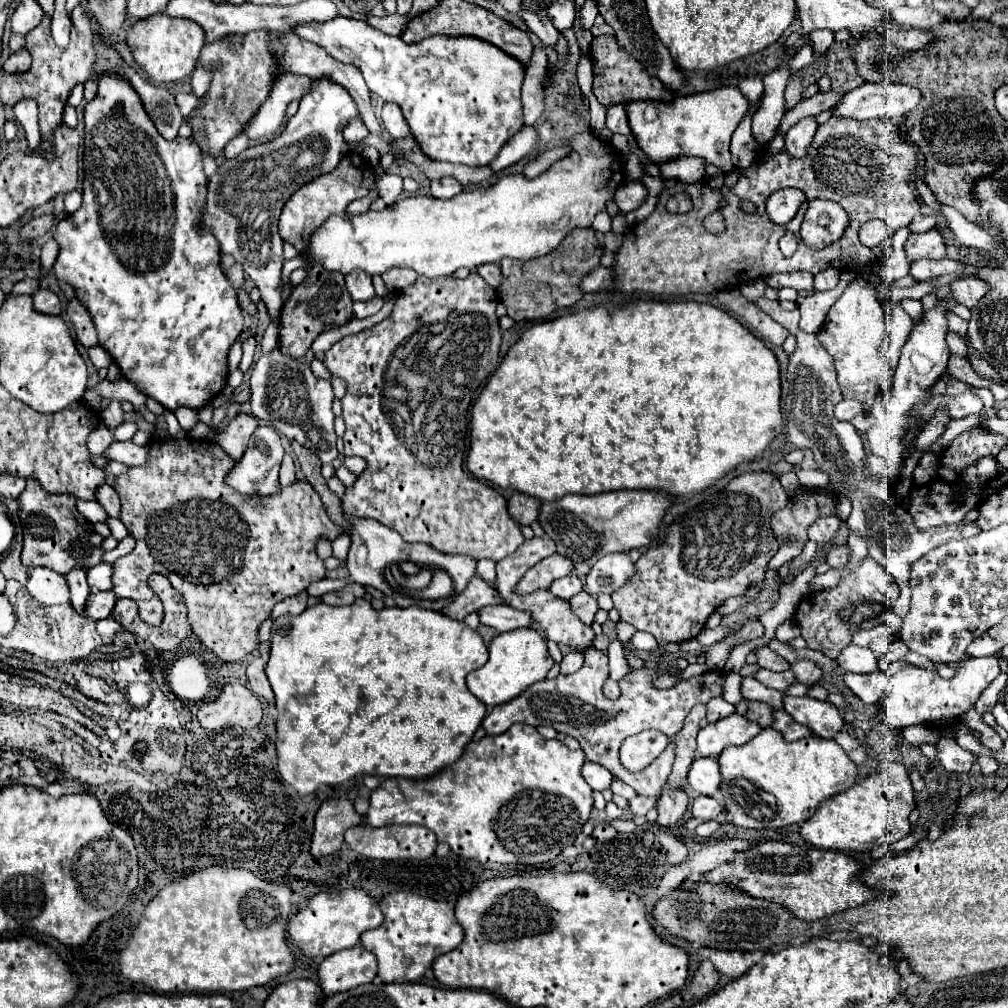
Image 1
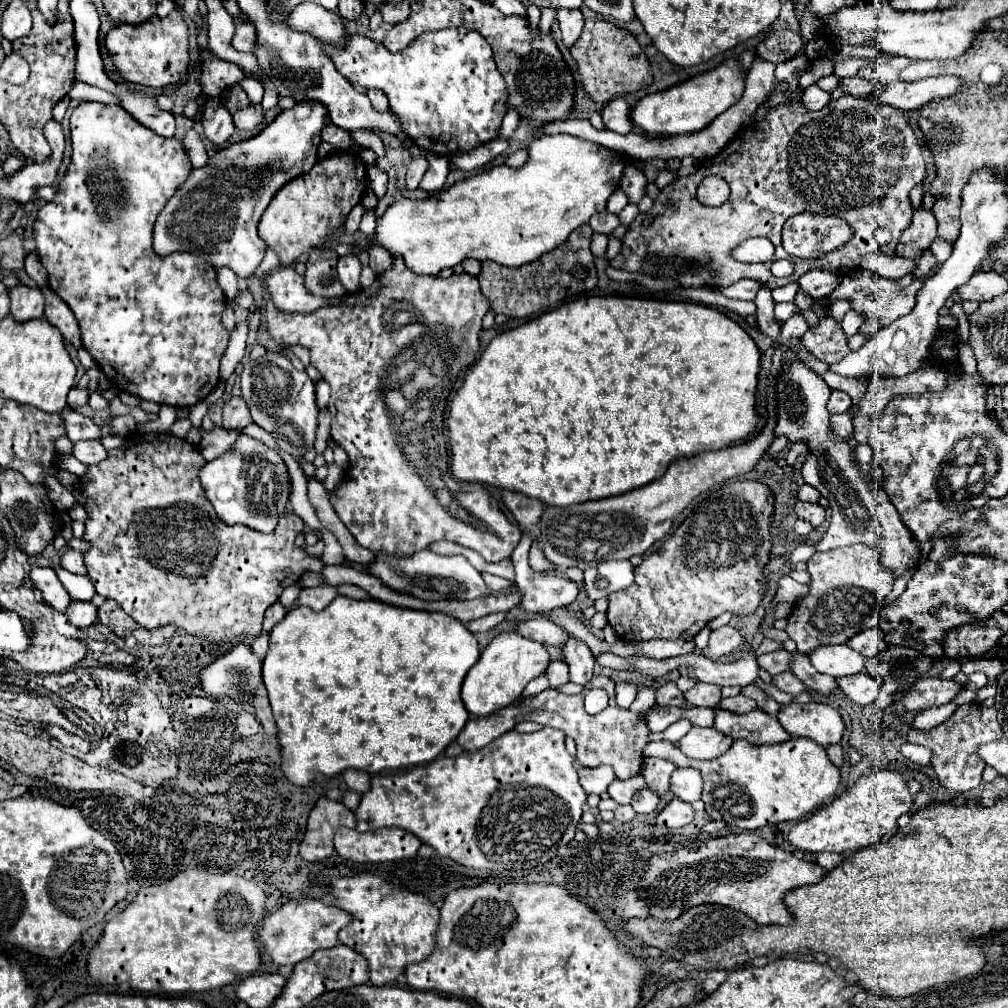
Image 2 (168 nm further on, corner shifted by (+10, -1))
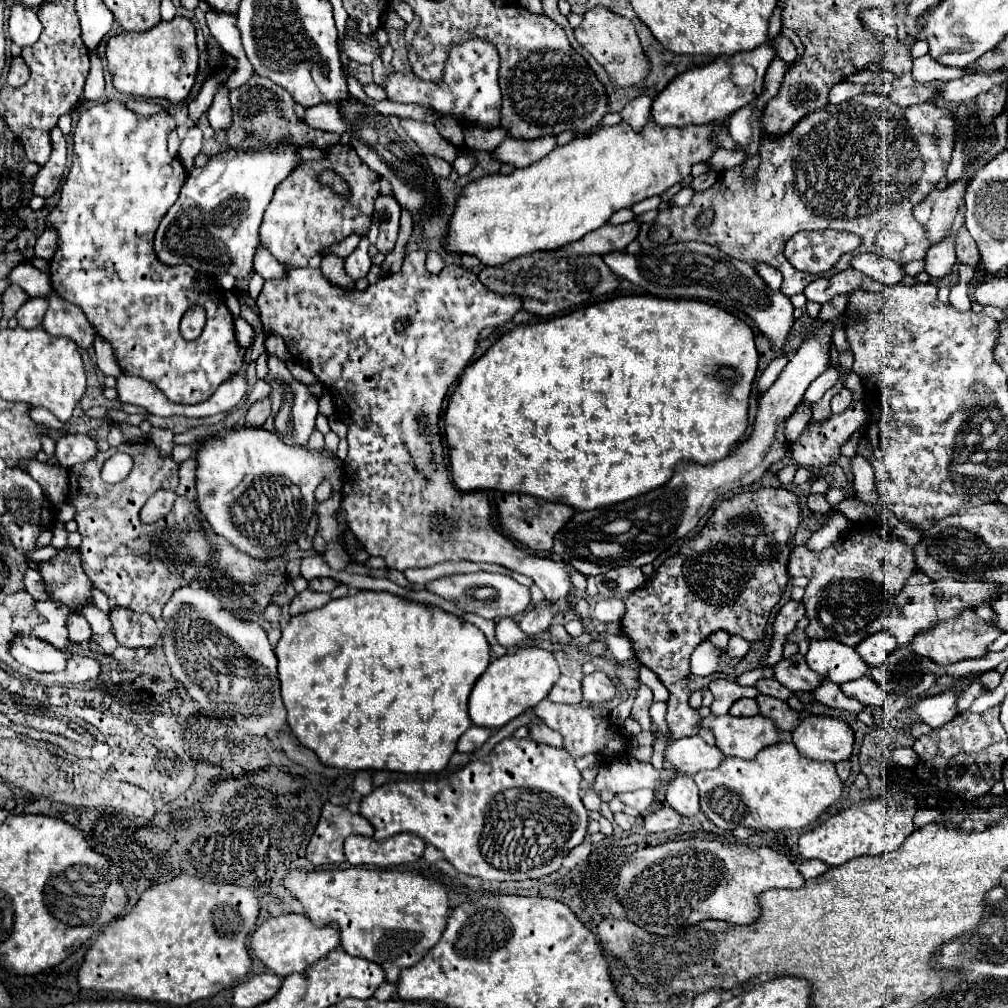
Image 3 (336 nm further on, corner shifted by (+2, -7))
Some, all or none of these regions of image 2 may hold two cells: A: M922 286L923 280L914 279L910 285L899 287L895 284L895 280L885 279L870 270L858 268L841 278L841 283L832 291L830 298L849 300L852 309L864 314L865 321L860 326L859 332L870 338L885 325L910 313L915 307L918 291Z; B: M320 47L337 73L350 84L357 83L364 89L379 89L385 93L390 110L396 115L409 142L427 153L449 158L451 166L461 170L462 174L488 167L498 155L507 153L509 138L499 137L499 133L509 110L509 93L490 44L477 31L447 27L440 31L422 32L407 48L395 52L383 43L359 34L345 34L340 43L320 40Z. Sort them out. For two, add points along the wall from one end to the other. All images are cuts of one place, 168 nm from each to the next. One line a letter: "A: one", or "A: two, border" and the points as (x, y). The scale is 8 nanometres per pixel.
A: one
B: two, border (499, 137), (481, 144), (470, 151), (457, 152), (449, 158)

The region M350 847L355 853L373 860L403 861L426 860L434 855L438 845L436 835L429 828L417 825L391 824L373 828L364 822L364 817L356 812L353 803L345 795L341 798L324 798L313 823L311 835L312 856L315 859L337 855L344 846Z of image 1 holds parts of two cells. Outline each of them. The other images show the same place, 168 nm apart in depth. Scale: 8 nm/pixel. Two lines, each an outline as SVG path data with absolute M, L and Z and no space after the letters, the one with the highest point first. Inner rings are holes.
M345 795L341 798L324 798L313 823L311 835L312 856L315 859L337 855L345 846L344 832L351 826L359 826L364 817L356 812L353 803Z
M363 822L359 826L347 828L343 834L345 845L350 847L355 853L373 860L403 861L426 860L434 855L438 845L436 835L429 828L417 825L391 824L373 828L368 823Z

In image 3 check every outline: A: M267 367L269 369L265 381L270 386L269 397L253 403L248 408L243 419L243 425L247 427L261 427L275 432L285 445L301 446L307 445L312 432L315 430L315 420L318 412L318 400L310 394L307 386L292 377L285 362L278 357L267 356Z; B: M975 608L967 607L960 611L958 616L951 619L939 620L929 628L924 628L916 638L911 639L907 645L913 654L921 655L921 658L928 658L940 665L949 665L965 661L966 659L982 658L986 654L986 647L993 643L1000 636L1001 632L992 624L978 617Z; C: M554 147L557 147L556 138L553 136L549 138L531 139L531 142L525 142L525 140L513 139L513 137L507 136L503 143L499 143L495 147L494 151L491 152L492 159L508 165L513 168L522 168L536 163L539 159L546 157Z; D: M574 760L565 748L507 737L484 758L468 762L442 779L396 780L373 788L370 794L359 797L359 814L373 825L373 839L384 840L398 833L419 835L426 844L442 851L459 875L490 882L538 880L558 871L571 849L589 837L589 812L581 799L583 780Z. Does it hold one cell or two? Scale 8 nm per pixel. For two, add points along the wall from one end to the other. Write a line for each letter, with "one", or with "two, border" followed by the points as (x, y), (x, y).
A: two, border (269, 397), (270, 414), (264, 422), (265, 427)
B: one
C: one
D: one

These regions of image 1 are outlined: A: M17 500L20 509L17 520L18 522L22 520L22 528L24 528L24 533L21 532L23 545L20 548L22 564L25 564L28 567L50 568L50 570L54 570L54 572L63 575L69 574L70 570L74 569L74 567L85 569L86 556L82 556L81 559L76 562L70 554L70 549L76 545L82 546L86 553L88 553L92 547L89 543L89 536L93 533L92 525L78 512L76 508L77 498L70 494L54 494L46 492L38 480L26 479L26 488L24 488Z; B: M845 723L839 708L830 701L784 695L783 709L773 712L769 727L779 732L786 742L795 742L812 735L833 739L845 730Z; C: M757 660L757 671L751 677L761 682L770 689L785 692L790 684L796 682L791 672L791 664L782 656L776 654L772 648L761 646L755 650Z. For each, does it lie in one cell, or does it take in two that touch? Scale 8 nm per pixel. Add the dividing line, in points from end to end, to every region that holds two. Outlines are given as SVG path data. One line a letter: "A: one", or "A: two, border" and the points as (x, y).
A: one
B: two, border (783, 709), (798, 722), (805, 725), (813, 734)
C: two, border (757, 667), (764, 667), (773, 671), (789, 670)

